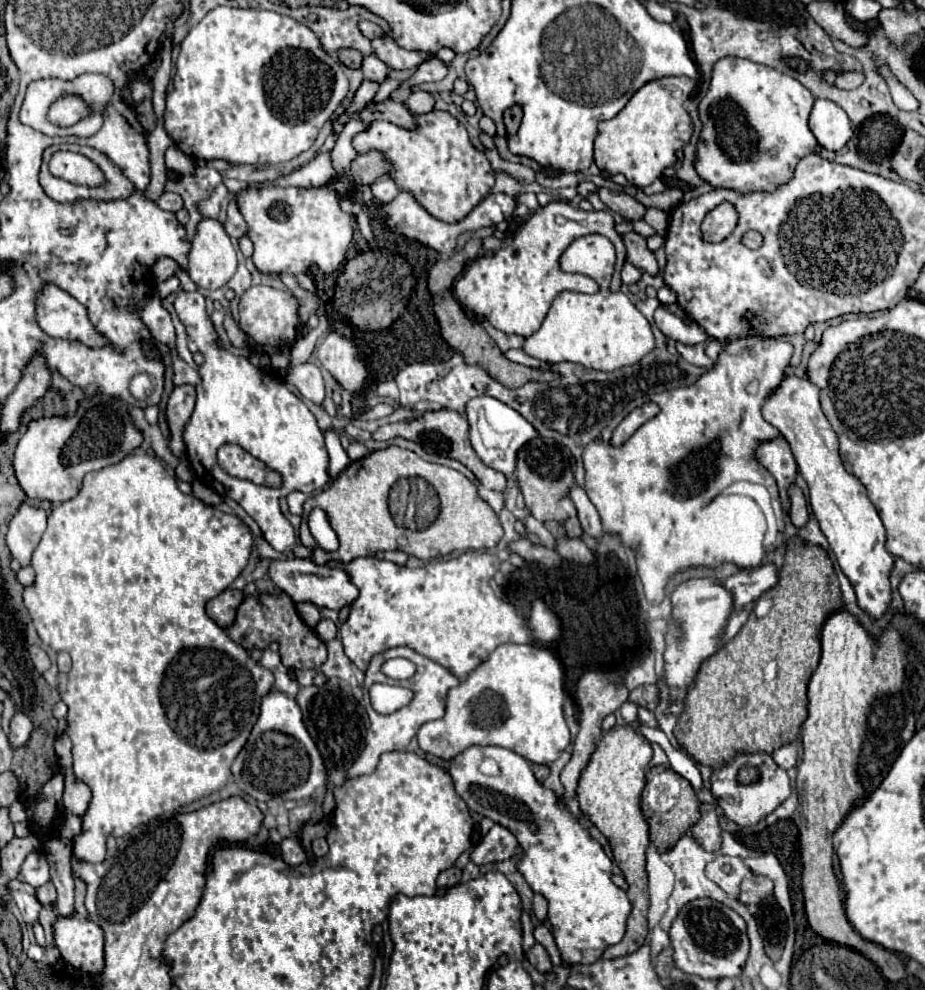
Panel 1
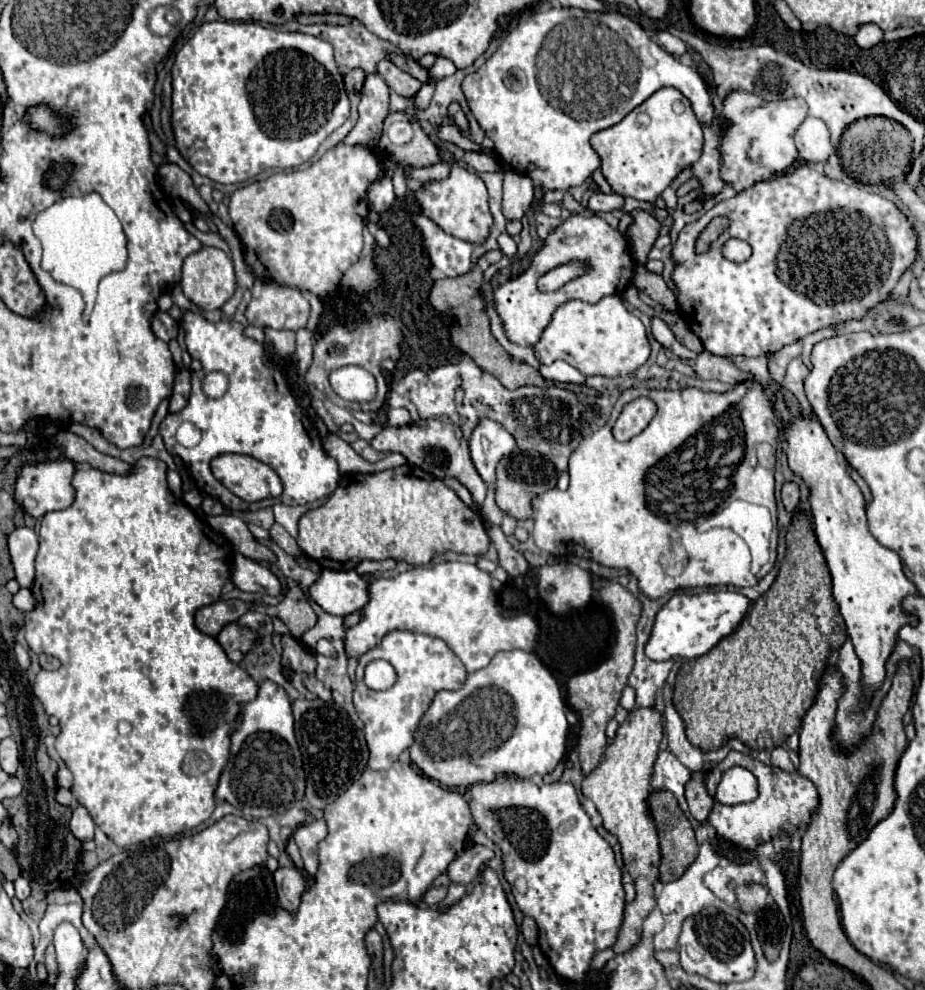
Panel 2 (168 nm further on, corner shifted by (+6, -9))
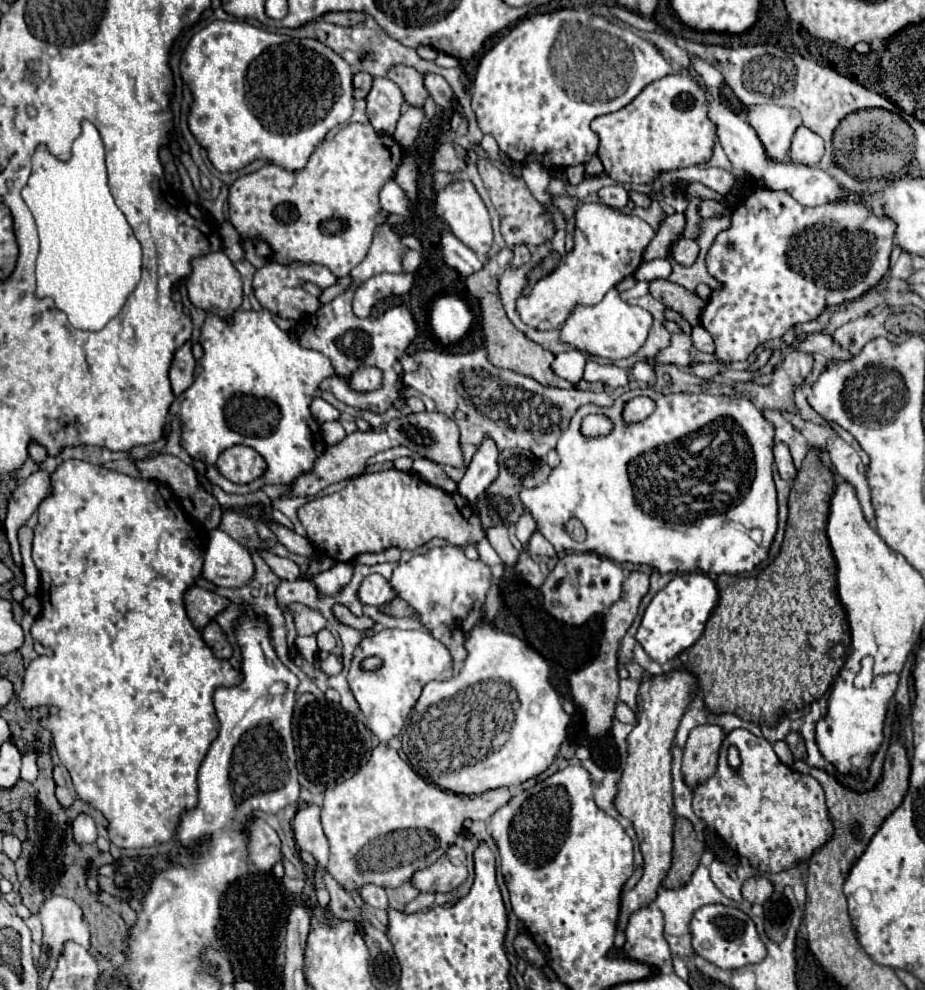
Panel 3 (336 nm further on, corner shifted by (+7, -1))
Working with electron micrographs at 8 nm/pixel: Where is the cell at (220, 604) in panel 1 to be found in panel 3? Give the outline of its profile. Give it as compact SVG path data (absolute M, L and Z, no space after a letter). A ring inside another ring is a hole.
M193 586L187 590L185 594L185 608L187 608L187 616L191 618L193 626L197 630L205 628L219 612L223 612L229 606L229 600L209 592L201 586Z

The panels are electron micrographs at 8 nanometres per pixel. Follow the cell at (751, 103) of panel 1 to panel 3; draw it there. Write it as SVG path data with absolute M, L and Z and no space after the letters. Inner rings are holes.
M775 104L751 106L743 112L753 130L757 130L759 140L763 140L767 156L771 156L771 160L789 160L791 138L801 124L799 112L795 112L795 108L783 108Z

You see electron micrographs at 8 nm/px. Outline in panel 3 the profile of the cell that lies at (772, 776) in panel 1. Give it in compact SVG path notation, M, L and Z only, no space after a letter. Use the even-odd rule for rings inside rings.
M733 730L725 736L721 752L719 752L719 766L717 772L703 784L699 784L693 792L693 810L695 814L707 822L707 826L715 828L717 834L741 856L749 858L749 862L761 872L781 872L791 868L797 860L809 860L813 850L823 846L831 834L833 826L829 820L829 812L825 806L825 796L821 784L807 774L799 774L789 766L781 764L777 754L773 752L771 744L761 736L753 736L747 730ZM729 746L737 746L741 754L741 768L733 772L727 764L727 750Z

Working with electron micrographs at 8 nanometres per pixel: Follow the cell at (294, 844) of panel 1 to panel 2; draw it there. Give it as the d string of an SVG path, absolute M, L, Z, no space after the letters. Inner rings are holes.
M278 868L274 874L274 884L276 884L280 908L288 912L296 912L300 906L300 898L304 894L302 874L296 868Z

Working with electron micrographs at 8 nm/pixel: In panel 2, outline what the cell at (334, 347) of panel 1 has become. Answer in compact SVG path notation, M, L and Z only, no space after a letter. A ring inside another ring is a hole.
M374 316L362 324L358 324L354 330L348 330L346 326L342 324L334 324L316 344L314 344L314 360L312 360L312 366L308 368L306 372L306 382L314 388L318 388L320 392L324 392L334 404L338 406L344 406L344 408L350 408L350 410L364 410L366 406L362 406L360 402L346 402L342 400L340 396L336 396L336 392L330 388L330 382L328 382L328 372L340 368L340 366L362 366L366 370L370 370L374 376L376 376L376 382L378 382L378 394L376 394L376 400L372 400L372 404L368 404L368 410L372 412L378 412L384 404L386 404L386 398L388 398L388 382L382 374L382 362L386 358L390 360L398 360L402 354L402 322L392 318L392 316Z

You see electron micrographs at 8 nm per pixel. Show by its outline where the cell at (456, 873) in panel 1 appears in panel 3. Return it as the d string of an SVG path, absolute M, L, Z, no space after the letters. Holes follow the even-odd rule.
M423 892L423 894L419 894L413 902L409 902L409 904L405 906L405 912L427 910L427 908L431 908L431 906L433 906L433 902L435 902L435 894L433 894L433 892Z

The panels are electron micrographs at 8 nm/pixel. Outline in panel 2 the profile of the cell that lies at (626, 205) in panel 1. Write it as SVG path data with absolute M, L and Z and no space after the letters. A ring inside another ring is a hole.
M632 210L630 214L634 216L634 224L628 228L630 242L632 242L632 252L634 252L634 258L640 260L640 264L646 264L648 252L652 250L652 246L658 238L660 222L644 210Z

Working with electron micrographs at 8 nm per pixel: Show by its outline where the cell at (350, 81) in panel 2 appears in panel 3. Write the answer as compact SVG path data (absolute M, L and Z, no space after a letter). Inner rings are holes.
M357 72L353 76L353 88L355 88L353 96L355 98L365 98L367 92L371 90L371 82L373 82L373 76L367 76L367 72Z

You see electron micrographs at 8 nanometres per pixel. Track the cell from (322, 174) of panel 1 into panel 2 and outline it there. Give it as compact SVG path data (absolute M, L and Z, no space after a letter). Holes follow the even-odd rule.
M366 76L364 92L360 94L360 118L354 130L342 140L344 144L362 144L366 146L370 140L382 136L382 124L386 116L390 114L390 88L388 84L378 76Z

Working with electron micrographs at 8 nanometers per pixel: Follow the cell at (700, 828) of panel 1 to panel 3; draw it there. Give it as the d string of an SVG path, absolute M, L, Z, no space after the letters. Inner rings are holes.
M697 726L691 730L687 746L683 750L683 780L695 790L699 780L709 780L715 774L715 764L719 758L719 748L723 742L723 730L719 726Z

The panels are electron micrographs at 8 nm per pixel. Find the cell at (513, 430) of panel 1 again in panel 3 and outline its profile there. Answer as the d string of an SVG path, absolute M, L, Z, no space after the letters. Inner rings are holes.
M485 436L471 464L467 466L463 480L457 484L457 492L463 498L475 502L477 496L481 496L491 486L491 482L497 478L497 456L499 456L499 448L495 440Z

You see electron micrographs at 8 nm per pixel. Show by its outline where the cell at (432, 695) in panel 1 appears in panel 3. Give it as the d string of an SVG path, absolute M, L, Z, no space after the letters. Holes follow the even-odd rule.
M381 630L375 636L363 638L355 648L353 662L347 674L351 692L367 718L367 728L381 744L389 744L391 738L401 734L403 724L415 706L423 686L431 680L447 680L453 676L453 660L445 644L421 630ZM367 656L379 656L383 666L377 672L363 672L361 660Z

